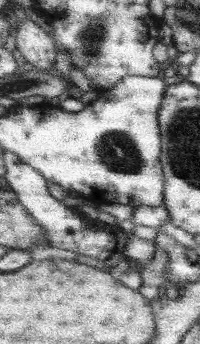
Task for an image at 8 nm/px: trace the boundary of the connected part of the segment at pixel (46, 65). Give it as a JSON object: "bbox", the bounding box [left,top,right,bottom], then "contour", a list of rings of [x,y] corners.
{"bbox":[16,20,56,70],"contour":[[[16,20],[18,32],[18,52],[32,64],[36,70],[50,70],[56,62],[56,38],[46,34],[32,20]]]}

